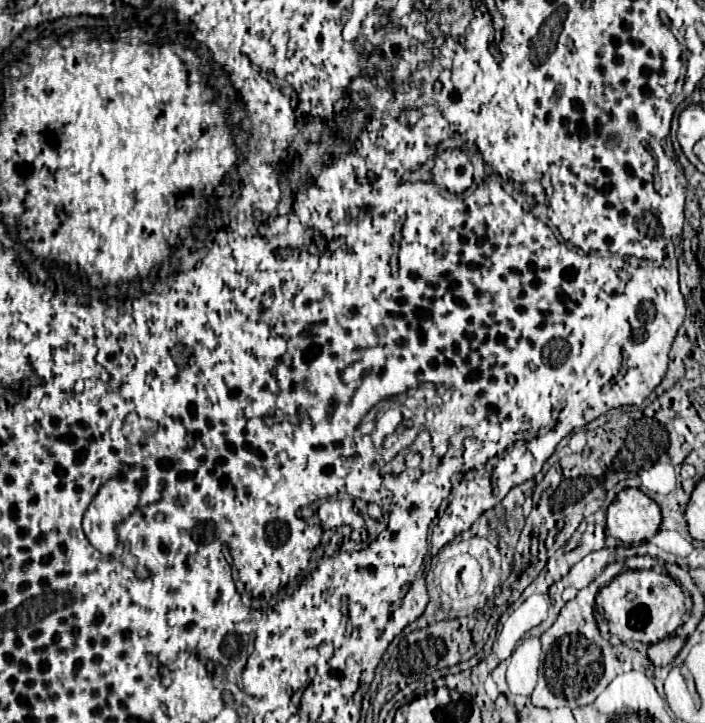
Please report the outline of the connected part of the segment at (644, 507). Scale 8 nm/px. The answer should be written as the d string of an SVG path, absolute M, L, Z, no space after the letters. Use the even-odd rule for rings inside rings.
M638 488L622 490L606 512L608 534L624 546L640 544L650 540L660 524L660 506Z

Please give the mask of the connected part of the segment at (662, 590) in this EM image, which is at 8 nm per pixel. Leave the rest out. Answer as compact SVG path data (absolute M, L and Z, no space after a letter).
M624 570L608 586L604 586L596 598L596 622L600 632L618 636L624 644L632 640L640 640L644 644L664 640L684 624L684 614L686 608L682 588L668 574L654 570Z

